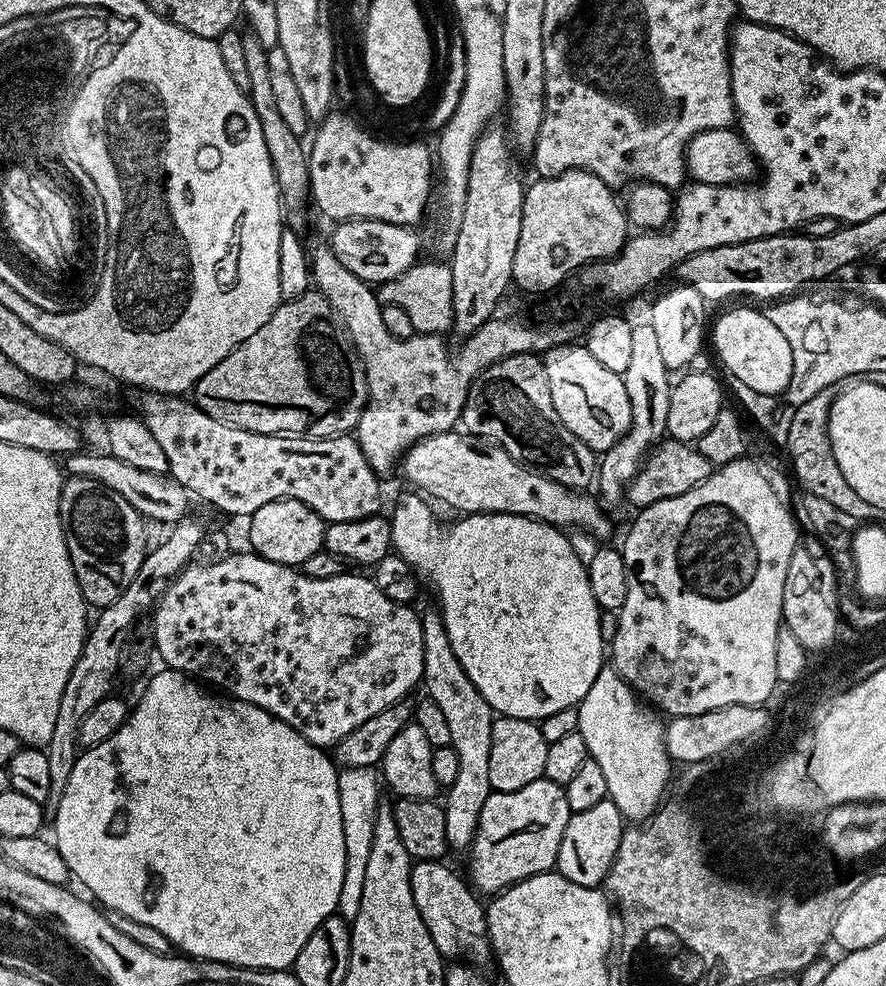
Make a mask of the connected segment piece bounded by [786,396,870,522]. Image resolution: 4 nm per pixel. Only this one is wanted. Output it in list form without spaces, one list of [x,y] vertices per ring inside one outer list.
[[[820,396],[820,400],[810,398],[808,402],[795,408],[786,445],[788,456],[792,459],[792,472],[805,493],[824,498],[831,506],[836,506],[847,514],[854,514],[860,522],[870,522],[870,502],[866,502],[866,498],[858,498],[854,486],[846,482],[834,458],[834,450],[828,437],[828,415],[831,409],[832,405],[824,400],[824,396]]]

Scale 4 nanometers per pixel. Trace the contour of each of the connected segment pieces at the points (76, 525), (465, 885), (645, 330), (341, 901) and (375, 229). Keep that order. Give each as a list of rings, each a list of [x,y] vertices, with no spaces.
[[[68,476],[60,491],[60,521],[64,527],[70,562],[74,566],[74,574],[78,578],[85,604],[96,610],[110,607],[123,594],[126,586],[134,582],[134,574],[138,574],[144,561],[145,517],[134,510],[134,506],[130,506],[130,502],[122,498],[122,494],[114,494],[114,490],[102,486],[102,482],[94,482],[85,476]]]
[[[418,860],[413,863],[410,890],[414,890],[414,906],[418,906],[418,914],[422,914],[422,922],[426,922],[426,930],[430,930],[430,938],[434,938],[434,946],[438,946],[441,956],[463,958],[468,962],[489,959],[490,943],[485,905],[483,903],[480,905],[476,901],[477,893],[470,887],[469,881],[461,873],[460,877],[454,869],[447,868],[446,865],[444,860]]]
[[[651,322],[633,323],[631,333],[630,363],[624,371],[626,395],[630,398],[630,430],[610,450],[606,450],[598,460],[599,499],[605,505],[623,501],[628,483],[636,476],[636,471],[644,463],[649,452],[665,439],[668,427],[666,418],[670,414],[670,394],[673,381],[668,380],[670,369],[662,362],[662,353],[658,347],[658,338],[654,334]]]
[[[375,767],[340,768],[338,778],[338,803],[342,805],[342,838],[346,842],[346,874],[342,878],[342,894],[338,894],[338,912],[345,920],[351,922],[358,914],[362,902],[362,882],[366,879],[366,862],[370,855],[370,842],[374,839],[374,814],[382,803],[380,788],[382,780]]]
[[[341,220],[333,228],[336,229],[332,232],[330,246],[338,262],[373,286],[398,278],[398,274],[410,270],[421,259],[420,236],[415,227],[407,224],[387,224],[381,220]]]

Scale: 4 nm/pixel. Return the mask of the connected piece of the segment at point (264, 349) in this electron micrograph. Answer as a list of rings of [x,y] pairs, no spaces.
[[[309,290],[301,294],[296,300],[285,300],[276,307],[274,314],[266,322],[266,326],[261,326],[255,334],[250,334],[246,342],[242,342],[218,366],[206,370],[202,378],[196,383],[194,389],[194,403],[201,408],[210,418],[218,422],[226,422],[230,426],[238,426],[242,430],[250,430],[258,434],[307,434],[310,436],[342,436],[351,433],[356,427],[356,423],[362,418],[364,408],[368,404],[368,383],[364,373],[364,363],[360,361],[360,356],[356,353],[356,348],[352,345],[352,340],[348,333],[344,331],[337,315],[332,311],[332,303],[324,295],[315,290]]]

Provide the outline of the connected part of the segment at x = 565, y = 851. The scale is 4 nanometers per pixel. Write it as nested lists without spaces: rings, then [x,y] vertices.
[[[610,799],[590,806],[590,810],[573,812],[566,822],[566,830],[562,830],[562,846],[558,846],[555,871],[570,882],[578,882],[578,886],[600,888],[605,883],[608,871],[614,866],[625,827],[624,815]]]

